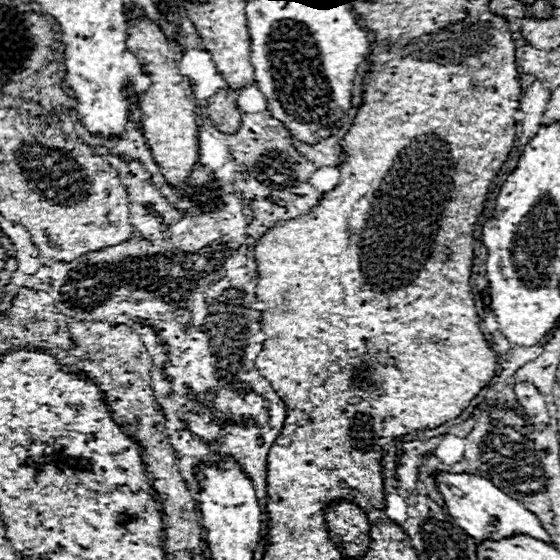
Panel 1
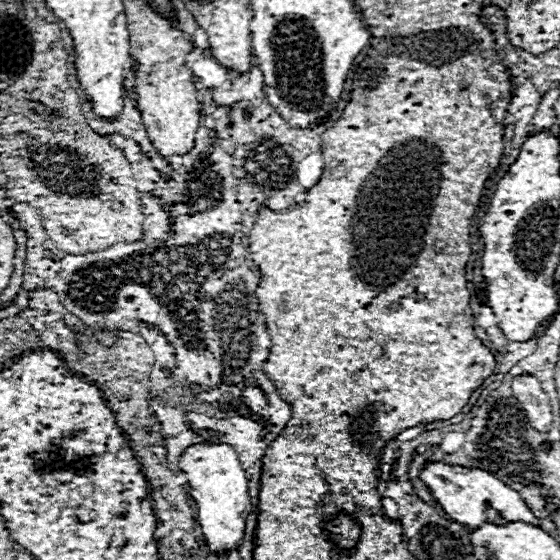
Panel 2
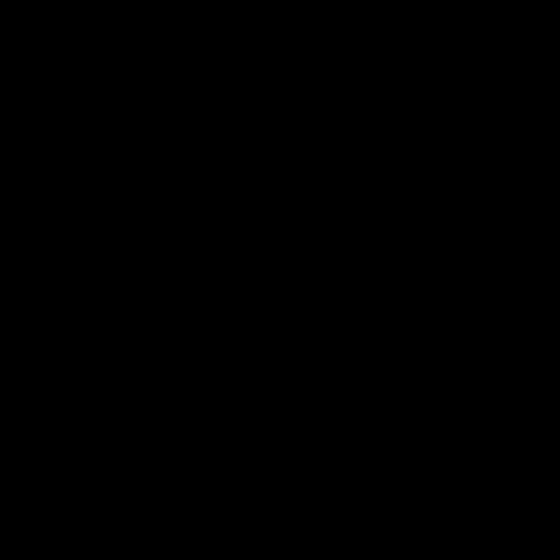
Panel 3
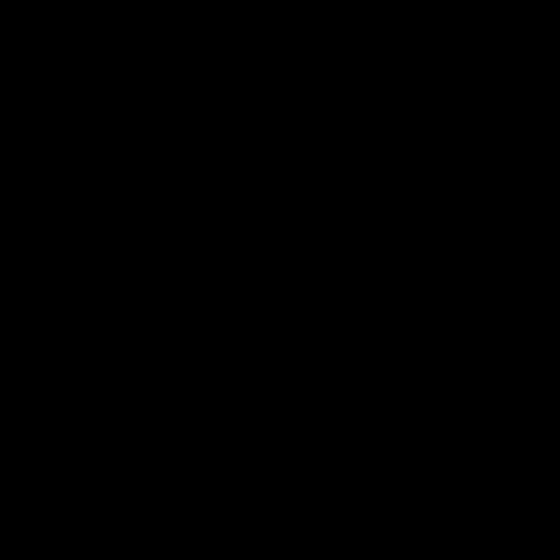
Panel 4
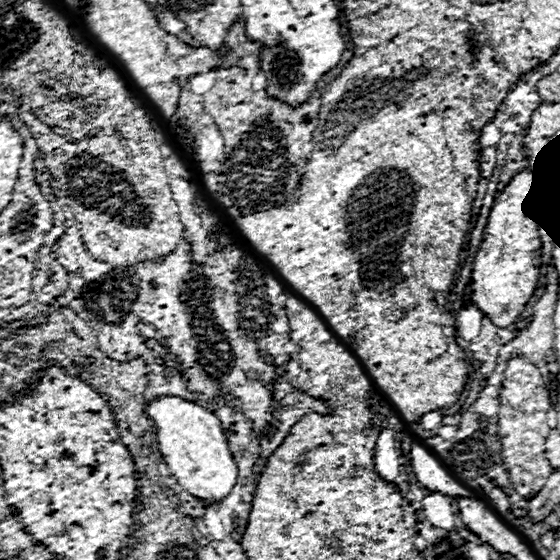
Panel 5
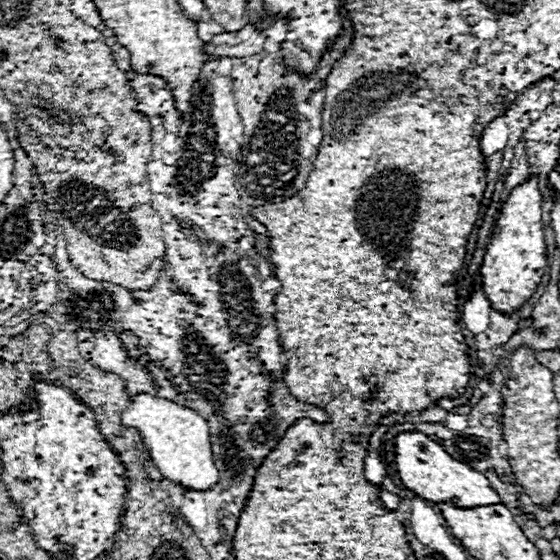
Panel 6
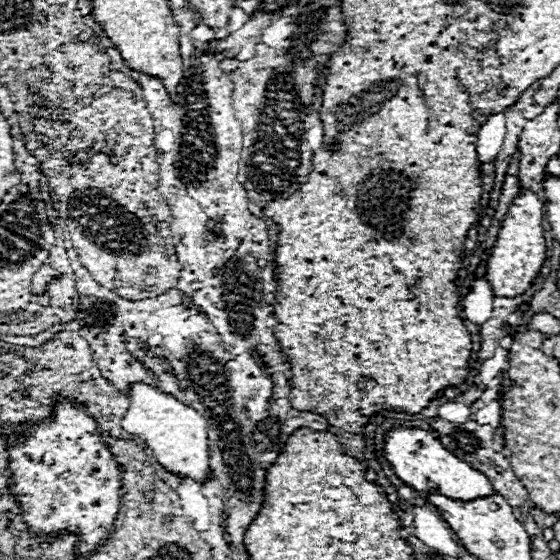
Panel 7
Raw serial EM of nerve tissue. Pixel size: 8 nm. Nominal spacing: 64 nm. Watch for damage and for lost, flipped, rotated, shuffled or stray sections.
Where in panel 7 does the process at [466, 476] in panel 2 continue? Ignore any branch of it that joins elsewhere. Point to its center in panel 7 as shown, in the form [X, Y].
[420, 459]

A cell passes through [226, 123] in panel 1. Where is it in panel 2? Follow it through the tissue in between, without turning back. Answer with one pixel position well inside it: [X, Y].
[229, 95]

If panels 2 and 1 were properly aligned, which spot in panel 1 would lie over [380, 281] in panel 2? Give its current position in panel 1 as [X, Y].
[384, 284]

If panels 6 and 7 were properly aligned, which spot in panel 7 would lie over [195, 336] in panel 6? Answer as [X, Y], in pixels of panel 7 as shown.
[194, 334]

